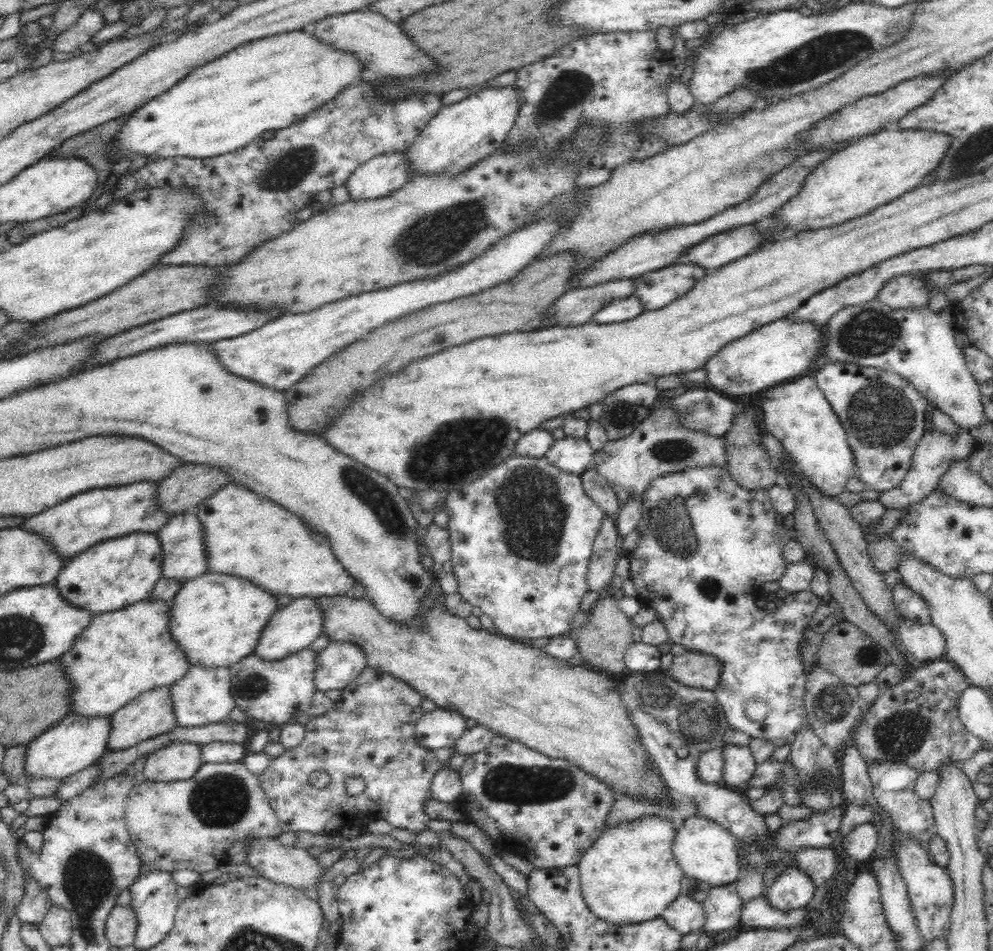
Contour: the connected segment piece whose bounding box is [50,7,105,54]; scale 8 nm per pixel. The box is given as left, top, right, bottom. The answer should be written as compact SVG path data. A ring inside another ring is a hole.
M88 8L79 16L78 21L52 40L52 54L57 52L73 53L79 52L80 46L90 42L90 36L96 34L102 26L105 26L102 16Z

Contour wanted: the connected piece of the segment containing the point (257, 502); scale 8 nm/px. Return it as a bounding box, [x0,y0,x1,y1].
[195,482,356,599]

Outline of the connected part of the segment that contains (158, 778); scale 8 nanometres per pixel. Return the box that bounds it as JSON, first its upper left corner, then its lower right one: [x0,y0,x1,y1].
[143,742,203,782]

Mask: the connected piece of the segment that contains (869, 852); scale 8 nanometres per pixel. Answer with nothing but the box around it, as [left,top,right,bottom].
[840,823,878,862]

